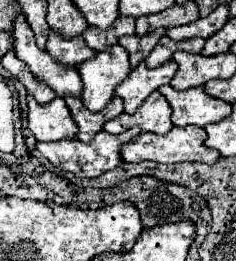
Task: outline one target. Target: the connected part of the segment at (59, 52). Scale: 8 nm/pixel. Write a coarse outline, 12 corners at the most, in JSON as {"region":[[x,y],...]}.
{"region":[[49,32],[47,52],[55,62],[77,68],[95,52],[83,36],[65,40]]}

